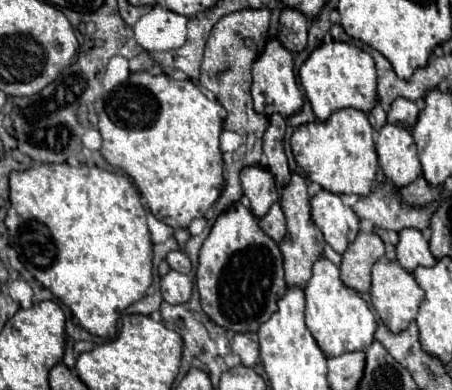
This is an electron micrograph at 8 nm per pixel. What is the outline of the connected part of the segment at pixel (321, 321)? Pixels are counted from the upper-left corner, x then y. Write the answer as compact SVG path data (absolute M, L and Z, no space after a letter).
M320 258L314 264L314 274L304 290L305 323L312 338L320 346L326 358L334 358L344 352L366 350L374 342L374 332L378 330L378 320L352 288L346 288L340 280L340 270L328 258Z

